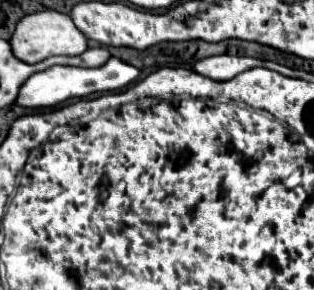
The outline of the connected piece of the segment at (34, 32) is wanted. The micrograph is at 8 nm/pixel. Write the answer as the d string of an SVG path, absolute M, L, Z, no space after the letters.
M46 9L46 11L36 11L22 17L16 25L10 45L16 57L20 57L24 63L38 63L50 55L80 55L88 49L88 39L74 25L70 15L54 11L54 9Z

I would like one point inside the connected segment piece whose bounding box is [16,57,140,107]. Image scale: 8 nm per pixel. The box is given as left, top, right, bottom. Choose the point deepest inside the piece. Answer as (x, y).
(56, 84)

